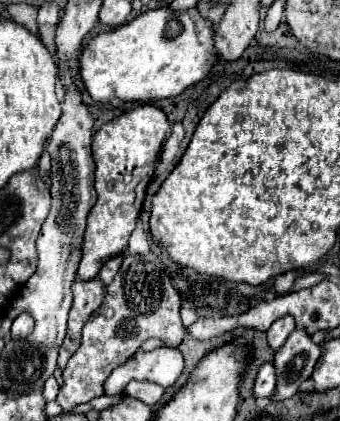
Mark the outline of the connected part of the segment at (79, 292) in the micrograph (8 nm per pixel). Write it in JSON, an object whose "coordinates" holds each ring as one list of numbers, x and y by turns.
{"coordinates":[[100,278,94,280,76,280,74,282,74,304,70,308,70,318,68,318,68,332,66,332,66,340,62,342,62,348,58,352,58,366,64,368,66,360,74,354,74,350,80,344,80,330,86,322,86,318,102,304,106,288,100,282]]}

